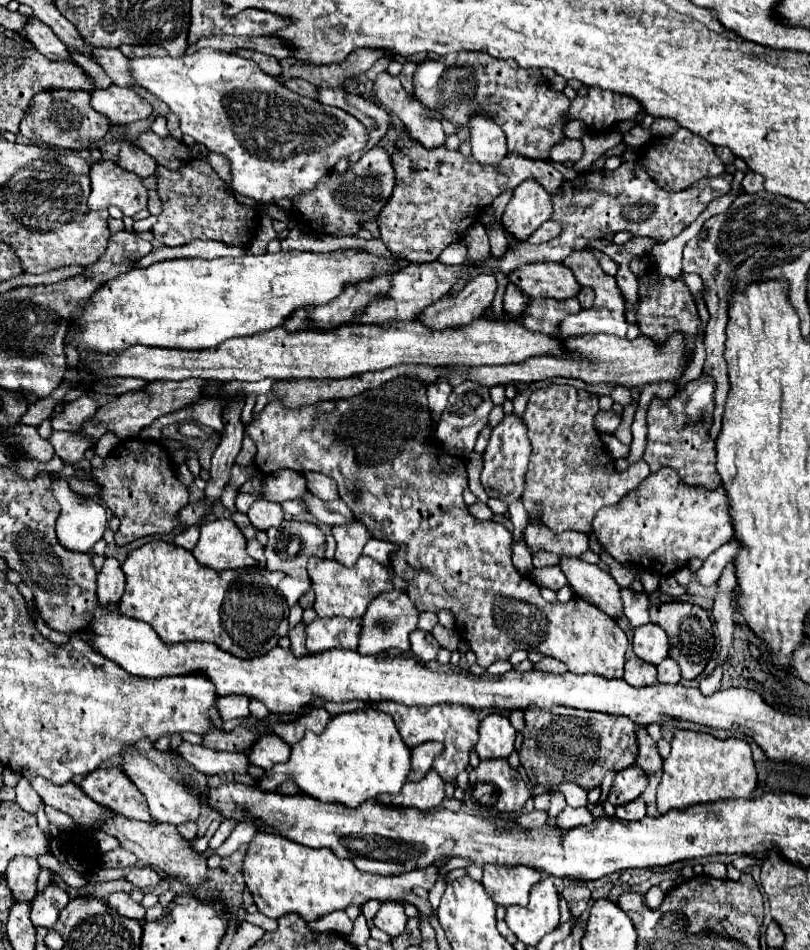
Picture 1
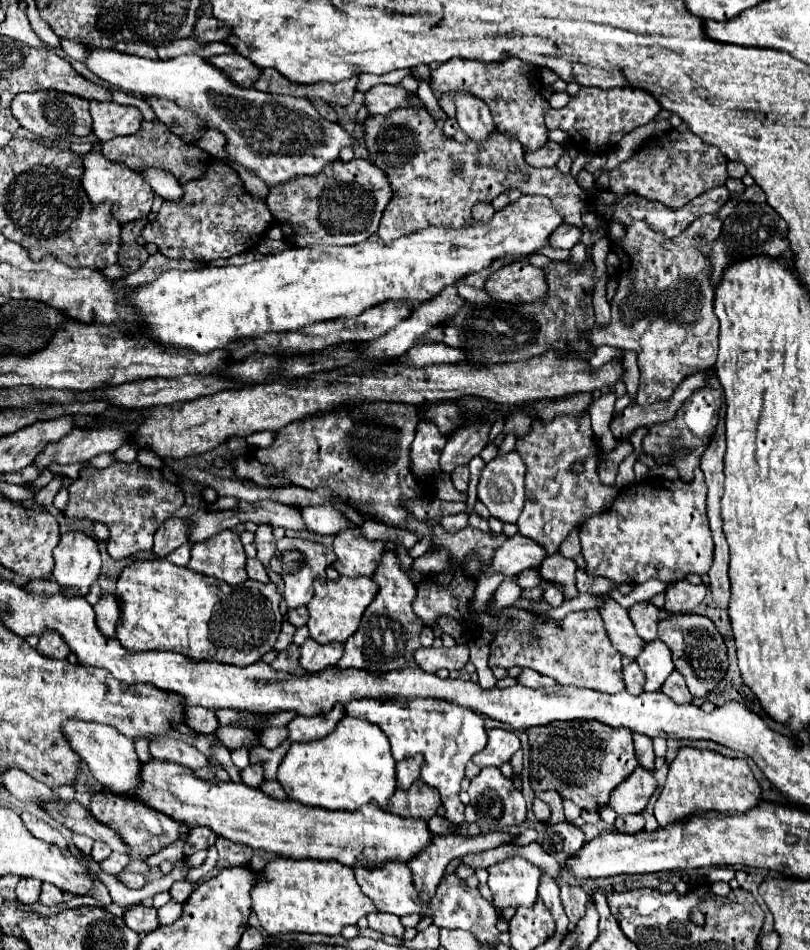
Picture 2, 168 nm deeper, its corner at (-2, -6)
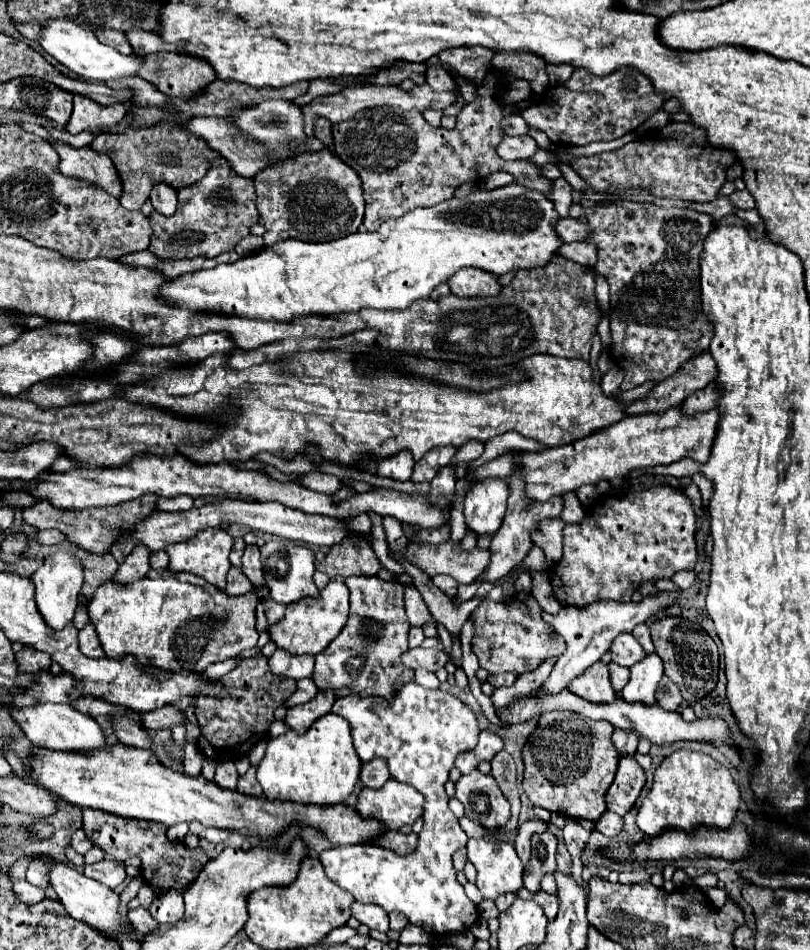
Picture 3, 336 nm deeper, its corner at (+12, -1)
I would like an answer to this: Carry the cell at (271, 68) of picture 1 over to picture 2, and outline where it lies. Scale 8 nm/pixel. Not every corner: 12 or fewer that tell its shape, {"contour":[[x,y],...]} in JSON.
{"contour":[[236,52],[208,58],[236,84],[252,88],[260,68]]}

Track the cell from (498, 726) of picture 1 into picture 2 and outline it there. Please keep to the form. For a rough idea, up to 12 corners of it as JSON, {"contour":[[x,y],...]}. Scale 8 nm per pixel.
{"contour":[[488,730],[488,744],[472,760],[502,766],[520,748],[514,732]]}

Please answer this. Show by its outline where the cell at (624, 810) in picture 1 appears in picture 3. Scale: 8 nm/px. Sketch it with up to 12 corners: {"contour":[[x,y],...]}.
{"contour":[[606,811],[596,831],[616,837],[622,831],[622,817]]}

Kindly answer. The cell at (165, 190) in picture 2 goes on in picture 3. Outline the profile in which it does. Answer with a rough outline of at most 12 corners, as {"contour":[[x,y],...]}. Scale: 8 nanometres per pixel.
{"contour":[[154,185],[150,201],[158,213],[170,217],[176,207],[176,189]]}

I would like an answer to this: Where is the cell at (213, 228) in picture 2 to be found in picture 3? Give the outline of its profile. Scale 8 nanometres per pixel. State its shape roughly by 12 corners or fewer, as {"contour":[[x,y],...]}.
{"contour":[[216,159],[150,215],[162,259],[218,257],[250,235],[254,181]]}

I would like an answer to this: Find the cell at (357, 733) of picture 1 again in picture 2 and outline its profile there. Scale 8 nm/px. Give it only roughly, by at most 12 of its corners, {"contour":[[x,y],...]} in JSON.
{"contour":[[344,716],[296,742],[278,780],[326,810],[388,804],[396,760],[372,722]]}

